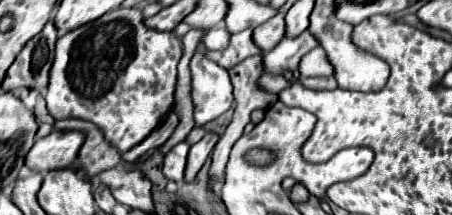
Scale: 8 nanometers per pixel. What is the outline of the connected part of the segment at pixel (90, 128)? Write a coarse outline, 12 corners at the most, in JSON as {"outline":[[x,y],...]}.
{"outline":[[61,119],[57,129],[81,129],[87,139],[77,167],[85,177],[117,167],[121,155],[101,129],[81,119]]}

